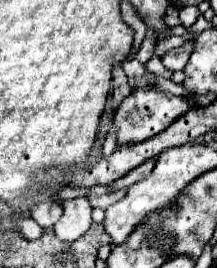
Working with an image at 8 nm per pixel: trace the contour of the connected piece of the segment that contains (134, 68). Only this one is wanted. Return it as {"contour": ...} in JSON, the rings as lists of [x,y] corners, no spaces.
{"contour":[[[134,57],[134,59],[126,59],[126,61],[122,63],[122,67],[124,67],[126,75],[128,75],[128,83],[130,83],[130,85],[142,81],[144,75],[146,75],[146,67],[144,67],[136,57]]]}

